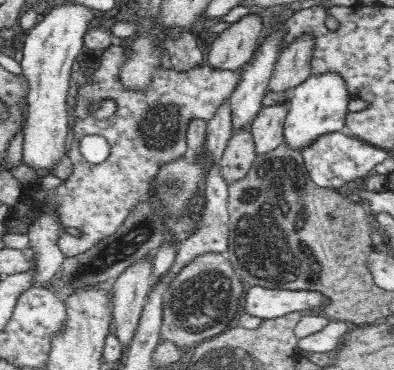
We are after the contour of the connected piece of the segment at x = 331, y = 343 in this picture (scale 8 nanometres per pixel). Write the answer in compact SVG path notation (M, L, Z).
M331 320L321 331L297 338L299 348L313 353L333 353L337 349L342 335L351 328L341 320Z

